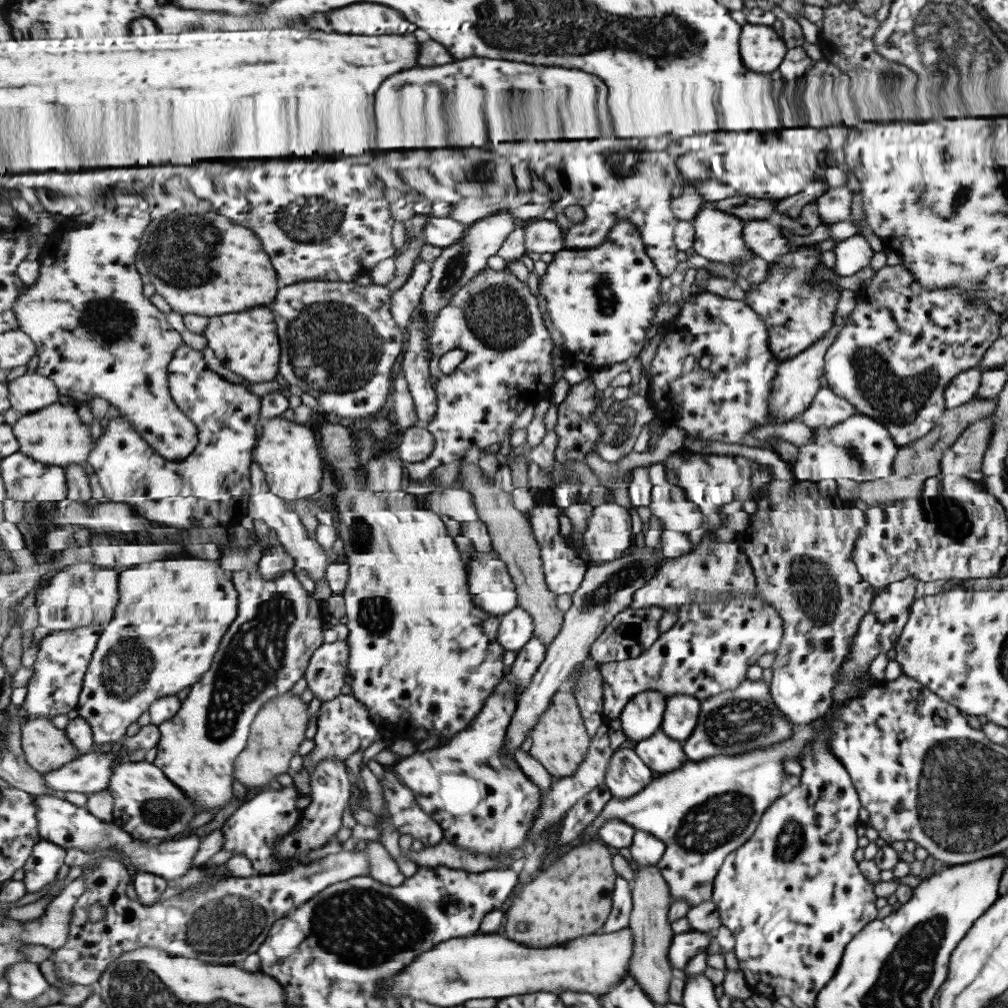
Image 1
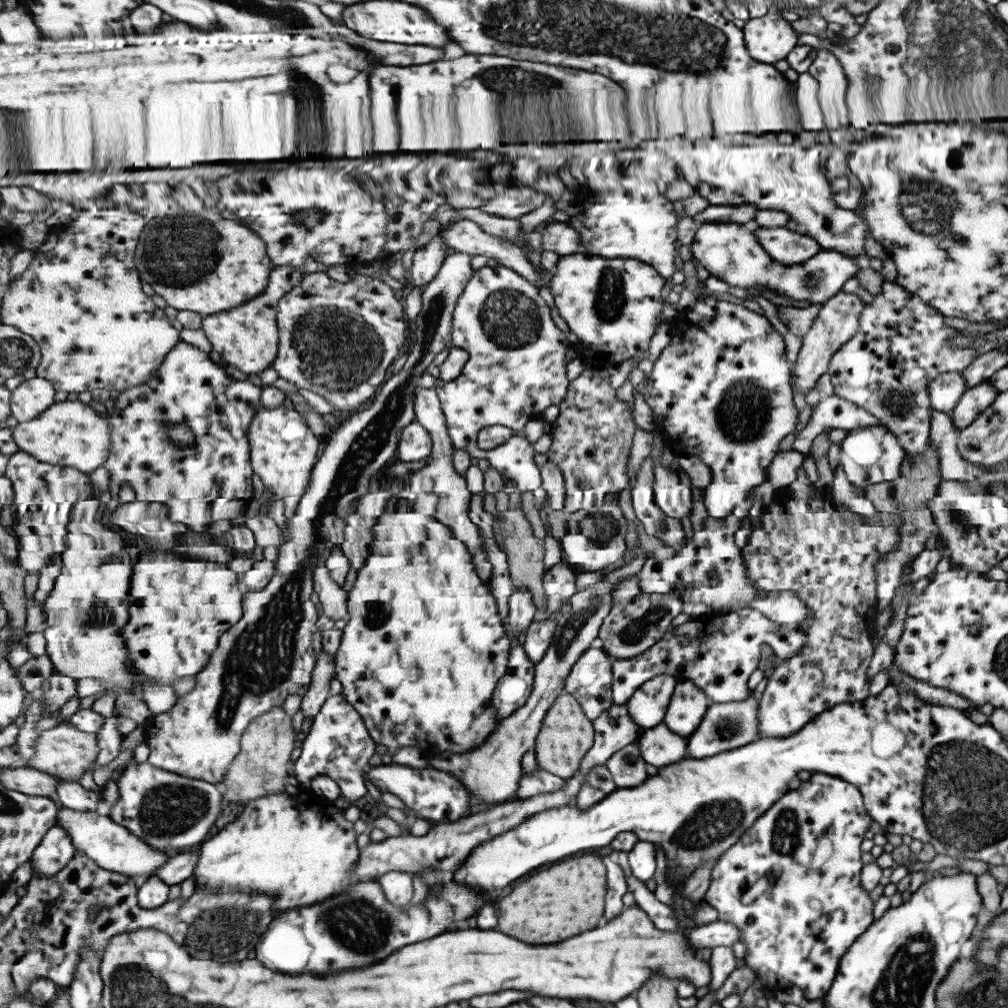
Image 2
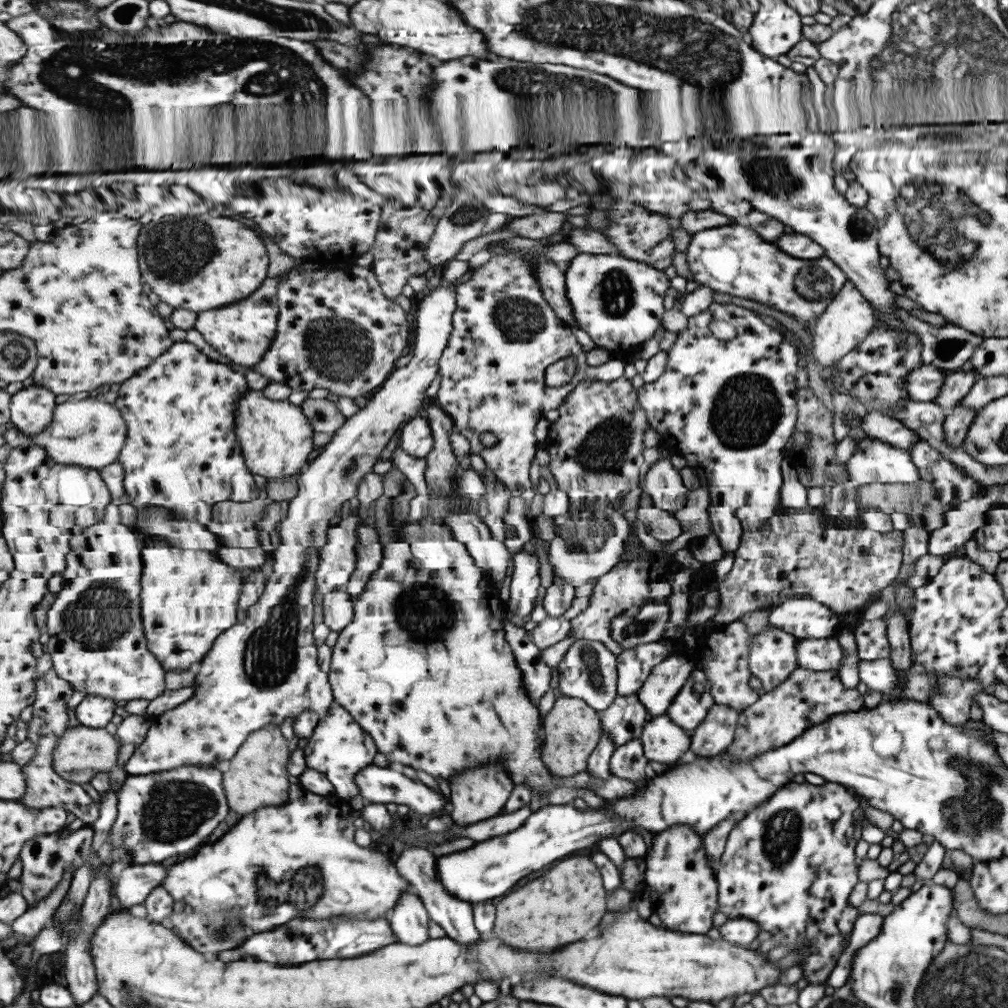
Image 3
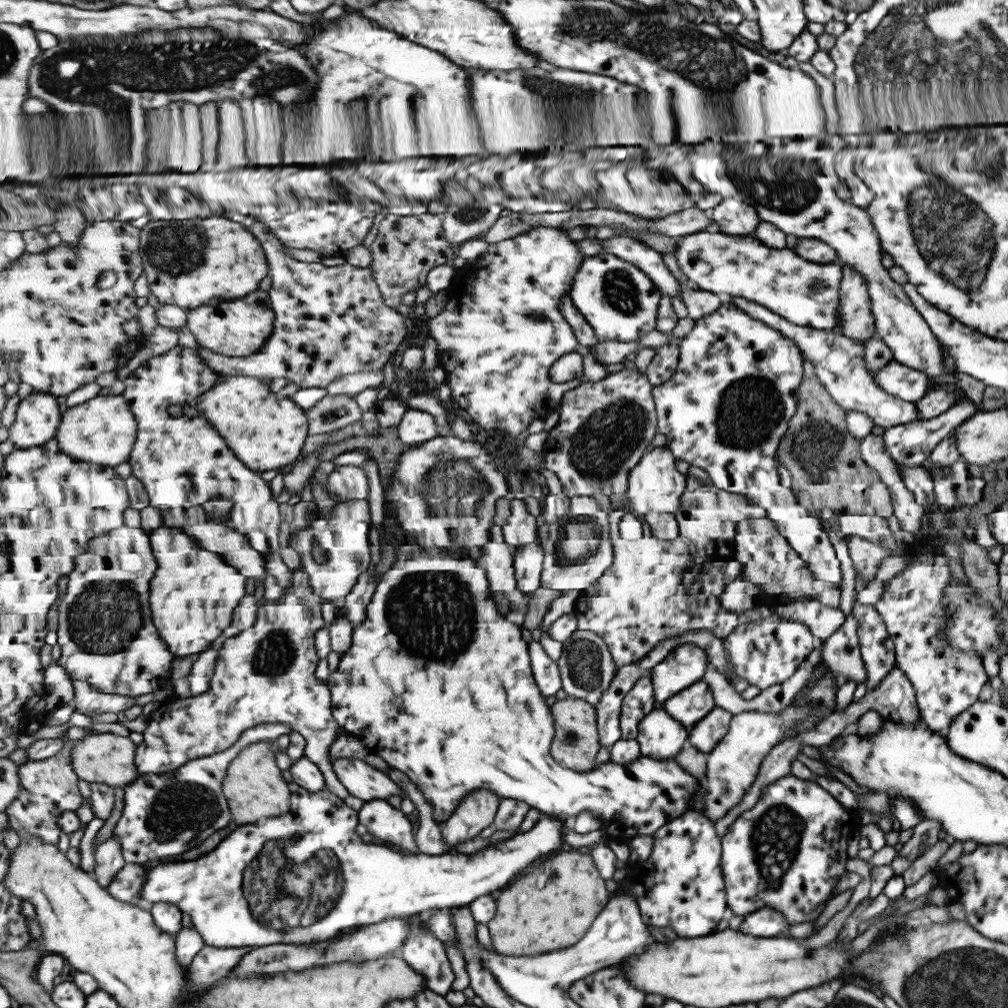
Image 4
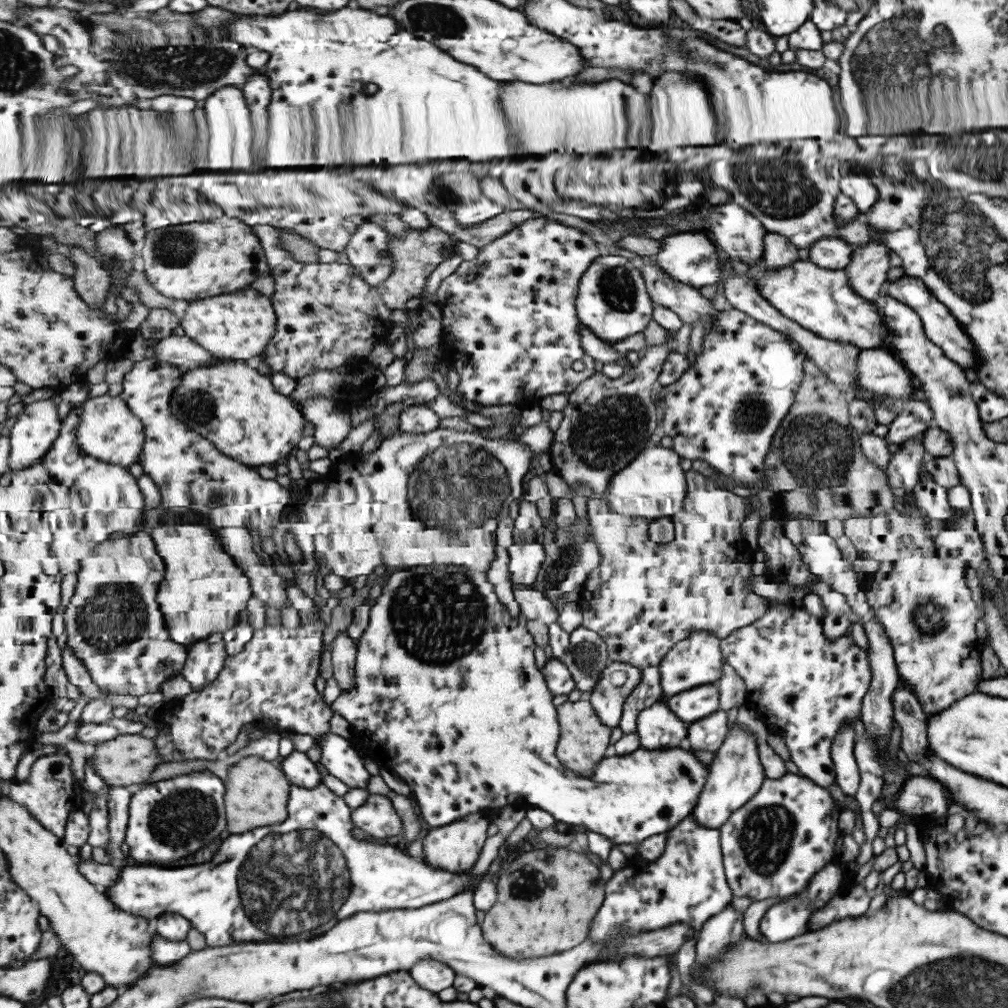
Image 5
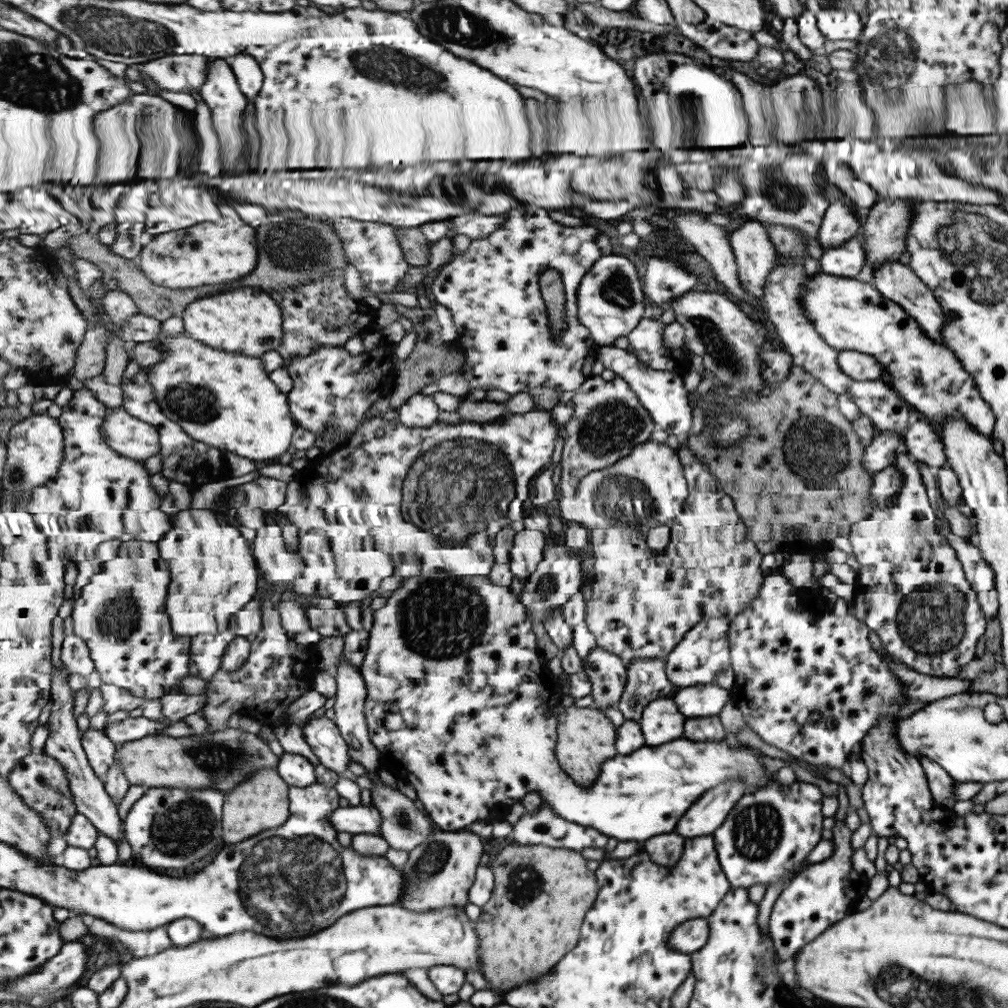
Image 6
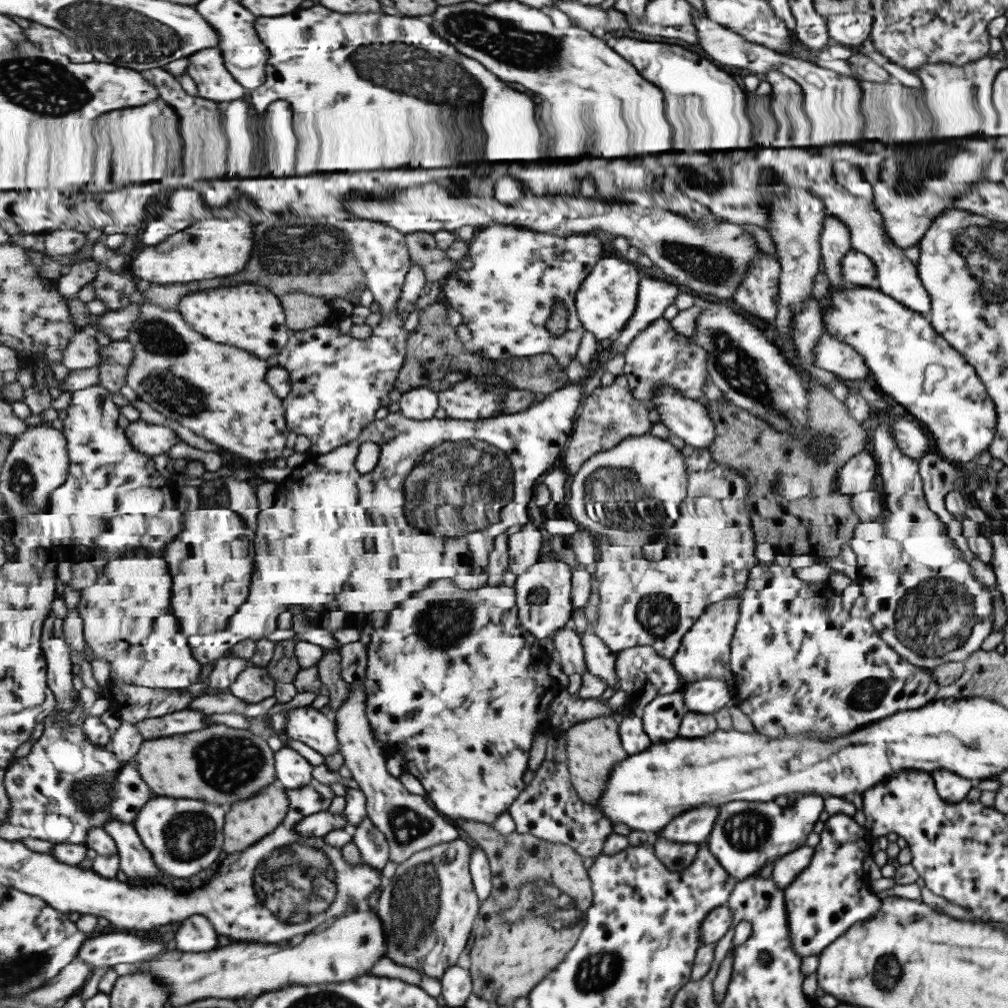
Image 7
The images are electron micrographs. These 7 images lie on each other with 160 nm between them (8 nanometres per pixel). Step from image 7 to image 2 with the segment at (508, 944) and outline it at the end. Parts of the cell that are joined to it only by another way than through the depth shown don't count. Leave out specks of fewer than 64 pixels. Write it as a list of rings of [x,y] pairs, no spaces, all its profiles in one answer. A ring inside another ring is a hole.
[[[593,853],[561,860],[552,867],[531,875],[528,879],[518,883],[511,894],[501,899],[496,899],[497,910],[501,906],[499,925],[497,930],[521,938],[529,944],[553,944],[563,942],[571,936],[577,936],[585,930],[593,930],[603,923],[606,911],[606,898],[608,898],[608,866],[604,857]]]

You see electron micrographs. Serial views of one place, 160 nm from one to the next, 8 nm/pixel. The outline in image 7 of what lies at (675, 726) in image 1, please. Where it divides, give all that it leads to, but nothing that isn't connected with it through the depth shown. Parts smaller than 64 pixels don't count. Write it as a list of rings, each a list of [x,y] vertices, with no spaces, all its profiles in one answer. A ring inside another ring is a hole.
[[[706,679],[693,682],[683,692],[683,705],[688,712],[715,714],[725,707],[733,695],[729,694],[724,681]]]

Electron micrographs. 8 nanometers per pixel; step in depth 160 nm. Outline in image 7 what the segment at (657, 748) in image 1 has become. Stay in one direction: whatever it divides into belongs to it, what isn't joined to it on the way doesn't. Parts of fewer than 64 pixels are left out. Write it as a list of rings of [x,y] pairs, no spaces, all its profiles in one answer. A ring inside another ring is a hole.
[[[680,691],[657,695],[645,705],[643,716],[645,734],[652,743],[661,743],[677,737],[681,718],[688,711]]]

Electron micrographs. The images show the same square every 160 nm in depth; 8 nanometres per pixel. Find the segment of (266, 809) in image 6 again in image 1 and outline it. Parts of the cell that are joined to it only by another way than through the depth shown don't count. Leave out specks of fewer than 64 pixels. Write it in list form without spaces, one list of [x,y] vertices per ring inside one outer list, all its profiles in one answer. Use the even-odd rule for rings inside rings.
[[[287,691],[269,700],[256,721],[252,722],[248,745],[236,758],[234,780],[239,780],[247,788],[260,790],[278,786],[282,774],[291,774],[298,763],[297,750],[301,742],[306,740],[309,720],[309,704],[303,702],[301,695]]]

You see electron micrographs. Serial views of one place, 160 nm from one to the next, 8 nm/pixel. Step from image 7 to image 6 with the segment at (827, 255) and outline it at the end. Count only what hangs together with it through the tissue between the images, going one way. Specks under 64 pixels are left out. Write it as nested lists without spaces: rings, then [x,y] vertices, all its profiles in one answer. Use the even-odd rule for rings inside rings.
[[[843,202],[828,204],[817,231],[817,244],[821,250],[839,248],[843,242],[859,235],[861,220]]]

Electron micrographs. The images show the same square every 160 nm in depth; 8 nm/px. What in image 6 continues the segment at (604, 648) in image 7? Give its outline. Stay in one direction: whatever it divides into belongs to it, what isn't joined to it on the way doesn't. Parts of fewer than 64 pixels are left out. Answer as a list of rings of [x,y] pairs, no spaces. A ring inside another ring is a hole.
[[[597,646],[584,662],[584,670],[593,684],[590,695],[598,709],[617,708],[627,687],[627,662]]]

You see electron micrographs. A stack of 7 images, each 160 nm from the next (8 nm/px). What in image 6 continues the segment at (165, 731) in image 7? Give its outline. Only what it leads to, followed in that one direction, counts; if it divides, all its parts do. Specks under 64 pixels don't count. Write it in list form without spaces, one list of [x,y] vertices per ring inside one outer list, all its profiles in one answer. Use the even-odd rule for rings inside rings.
[[[126,718],[121,722],[115,722],[108,726],[104,726],[102,731],[117,745],[139,740],[151,735],[159,734],[159,730],[169,726],[163,722],[155,722],[149,718]]]

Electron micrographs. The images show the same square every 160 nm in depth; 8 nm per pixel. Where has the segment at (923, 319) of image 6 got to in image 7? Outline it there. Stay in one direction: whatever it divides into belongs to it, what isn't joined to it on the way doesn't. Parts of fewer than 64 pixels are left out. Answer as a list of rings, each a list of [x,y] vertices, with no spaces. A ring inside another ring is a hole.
[[[761,148],[753,157],[756,156],[763,169],[773,168],[785,185],[799,186],[815,195],[823,203],[826,214],[833,215],[845,224],[850,248],[862,252],[874,264],[874,286],[878,291],[919,315],[925,315],[929,311],[928,294],[917,276],[915,265],[903,255],[903,249],[897,249],[893,241],[887,237],[881,215],[875,210],[873,202],[867,198],[855,198],[835,182],[829,159],[809,154],[803,148]]]

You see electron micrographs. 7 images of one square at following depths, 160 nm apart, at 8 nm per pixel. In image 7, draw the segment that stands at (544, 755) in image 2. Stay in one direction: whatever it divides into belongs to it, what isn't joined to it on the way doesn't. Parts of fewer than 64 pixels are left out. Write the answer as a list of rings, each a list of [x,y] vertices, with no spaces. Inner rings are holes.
[[[611,717],[593,718],[577,722],[564,733],[567,741],[568,767],[575,789],[590,805],[598,806],[603,793],[609,789],[609,780],[617,764],[628,756],[620,733],[620,720]]]

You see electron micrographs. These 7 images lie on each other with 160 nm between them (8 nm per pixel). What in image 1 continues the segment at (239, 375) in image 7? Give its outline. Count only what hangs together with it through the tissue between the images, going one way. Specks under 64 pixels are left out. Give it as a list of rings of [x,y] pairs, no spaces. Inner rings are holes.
[[[284,415],[264,420],[254,458],[266,472],[270,491],[288,504],[321,492],[323,460],[313,426],[288,420]]]

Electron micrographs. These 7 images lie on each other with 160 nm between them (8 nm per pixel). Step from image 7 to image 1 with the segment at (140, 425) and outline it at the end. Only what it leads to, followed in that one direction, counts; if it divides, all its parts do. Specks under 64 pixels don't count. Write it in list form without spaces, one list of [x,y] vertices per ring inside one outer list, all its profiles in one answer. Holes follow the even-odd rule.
[[[57,401],[41,410],[22,415],[13,425],[14,433],[20,442],[20,452],[45,464],[66,467],[70,464],[88,462],[89,456],[96,449],[96,442],[91,438],[90,425],[85,425],[77,414],[77,407],[65,406]]]

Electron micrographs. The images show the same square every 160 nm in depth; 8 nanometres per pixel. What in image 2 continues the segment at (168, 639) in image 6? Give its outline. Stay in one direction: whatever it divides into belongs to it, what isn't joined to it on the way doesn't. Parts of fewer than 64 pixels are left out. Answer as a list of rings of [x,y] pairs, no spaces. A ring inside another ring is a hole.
[[[97,497],[76,502],[68,526],[66,549],[61,554],[65,566],[43,604],[47,624],[44,630],[46,654],[61,676],[75,680],[95,678],[121,691],[143,689],[143,700],[152,714],[169,713],[177,705],[175,690],[157,679],[139,676],[129,657],[131,651],[120,635],[130,619],[132,576],[137,560],[125,551],[125,538],[112,529],[115,525],[113,511],[107,510]]]

